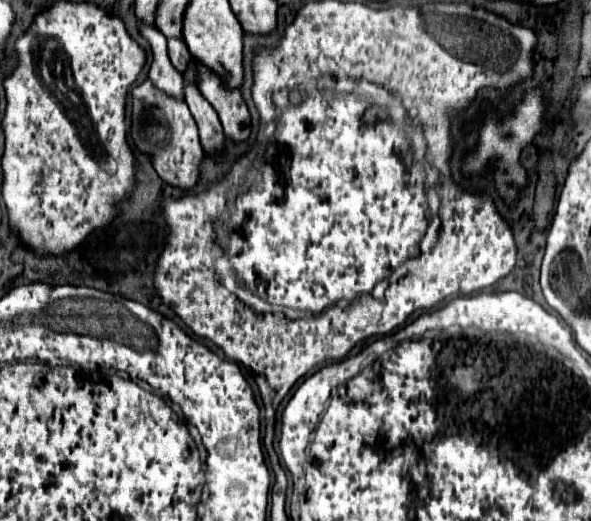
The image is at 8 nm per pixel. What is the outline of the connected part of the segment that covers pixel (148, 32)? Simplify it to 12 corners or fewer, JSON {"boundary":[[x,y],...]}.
{"boundary":[[138,21],[150,43],[148,77],[162,91],[182,97],[182,73],[168,59],[166,37]]}

